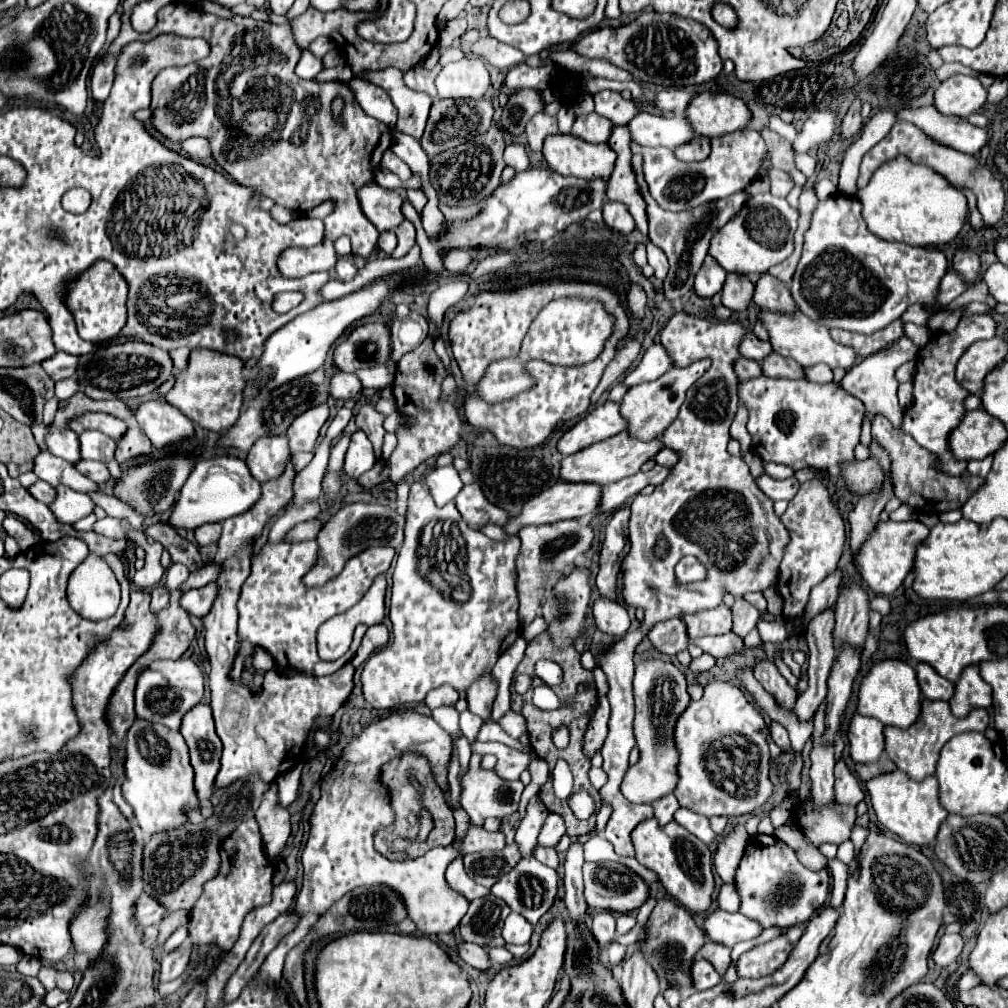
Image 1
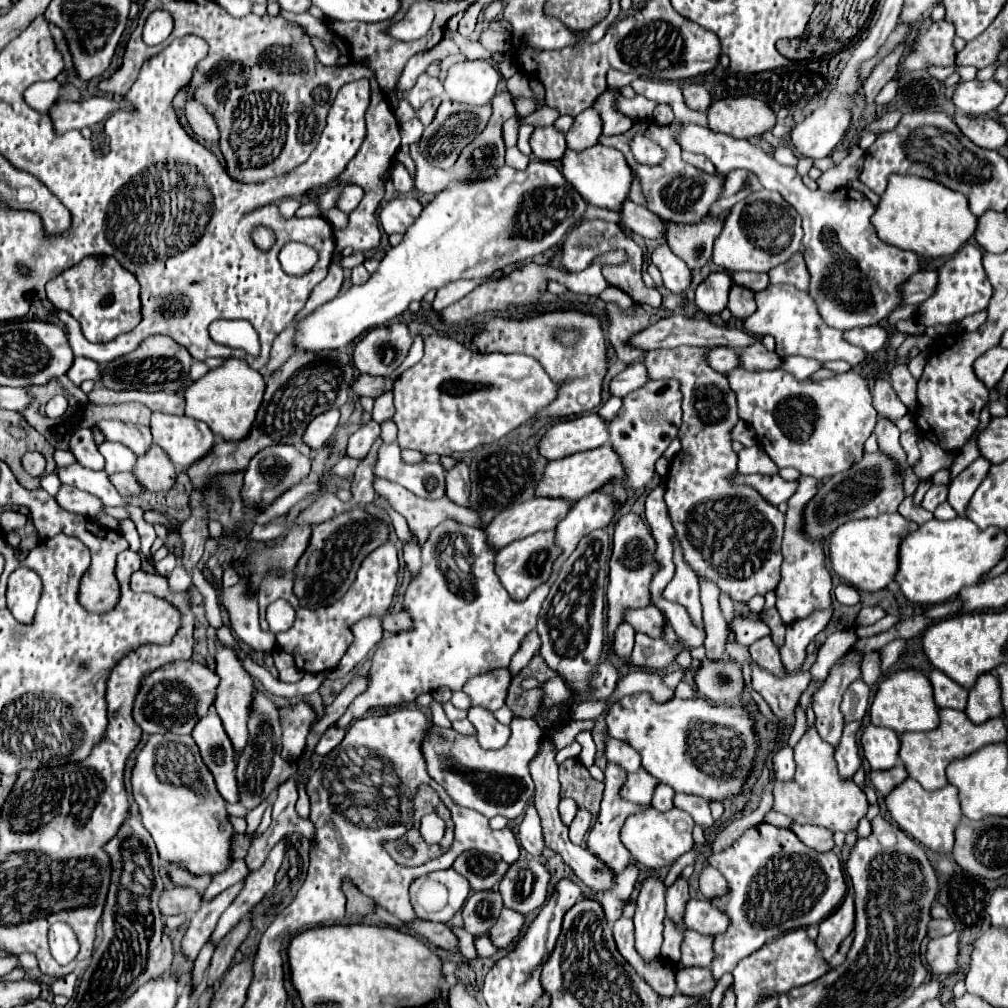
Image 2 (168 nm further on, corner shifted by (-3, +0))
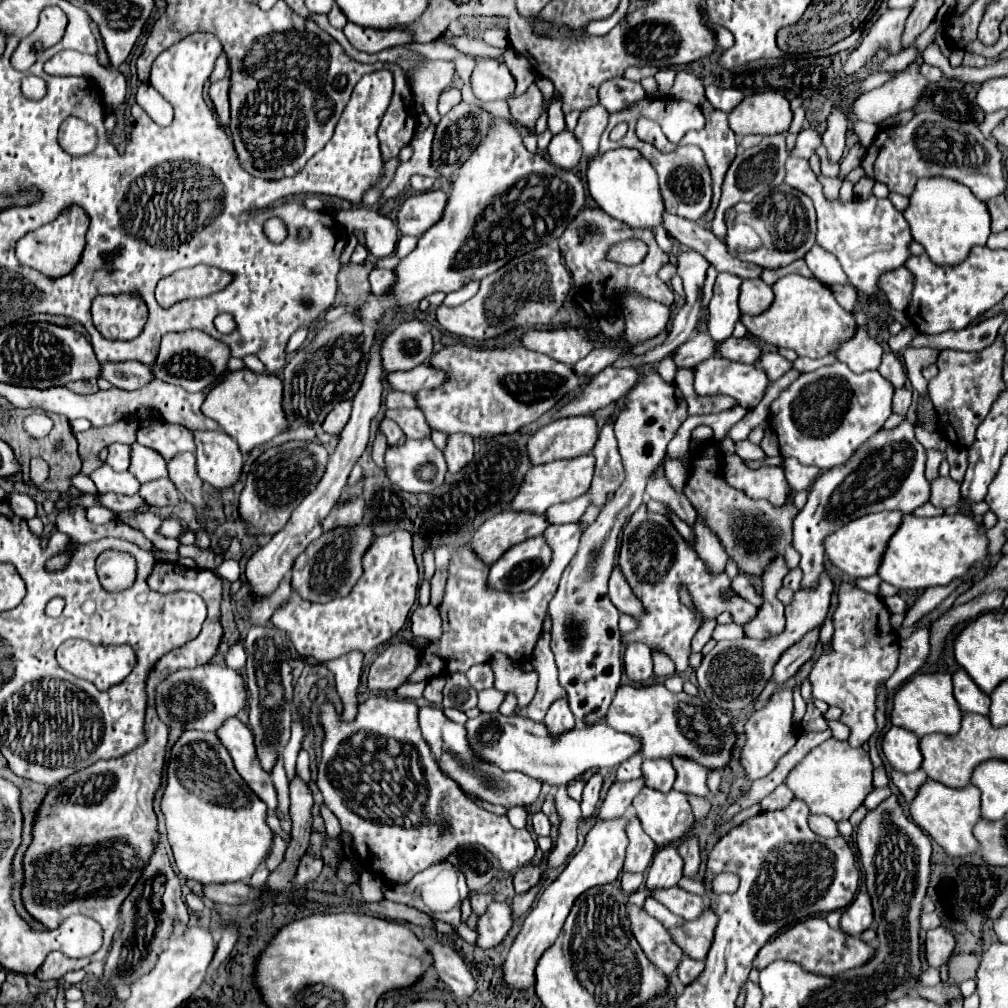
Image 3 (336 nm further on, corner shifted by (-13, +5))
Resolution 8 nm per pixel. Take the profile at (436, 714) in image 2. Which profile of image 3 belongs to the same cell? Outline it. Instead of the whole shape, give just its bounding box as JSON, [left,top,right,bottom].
[424,676,446,706]

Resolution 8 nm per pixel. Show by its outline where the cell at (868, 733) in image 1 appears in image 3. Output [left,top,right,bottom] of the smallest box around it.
[882,726,922,772]

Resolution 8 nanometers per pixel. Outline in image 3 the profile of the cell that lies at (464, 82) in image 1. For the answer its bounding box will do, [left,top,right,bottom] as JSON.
[470,58,516,102]

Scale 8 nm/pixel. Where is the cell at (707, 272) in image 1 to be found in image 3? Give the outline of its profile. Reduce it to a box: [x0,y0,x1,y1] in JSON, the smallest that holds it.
[708,274,742,342]

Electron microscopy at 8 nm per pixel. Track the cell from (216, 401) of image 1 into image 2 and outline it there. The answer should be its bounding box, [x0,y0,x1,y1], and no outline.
[184,359,266,441]

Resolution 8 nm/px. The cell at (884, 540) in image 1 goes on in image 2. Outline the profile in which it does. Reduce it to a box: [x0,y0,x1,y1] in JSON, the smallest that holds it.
[828,513,918,591]

